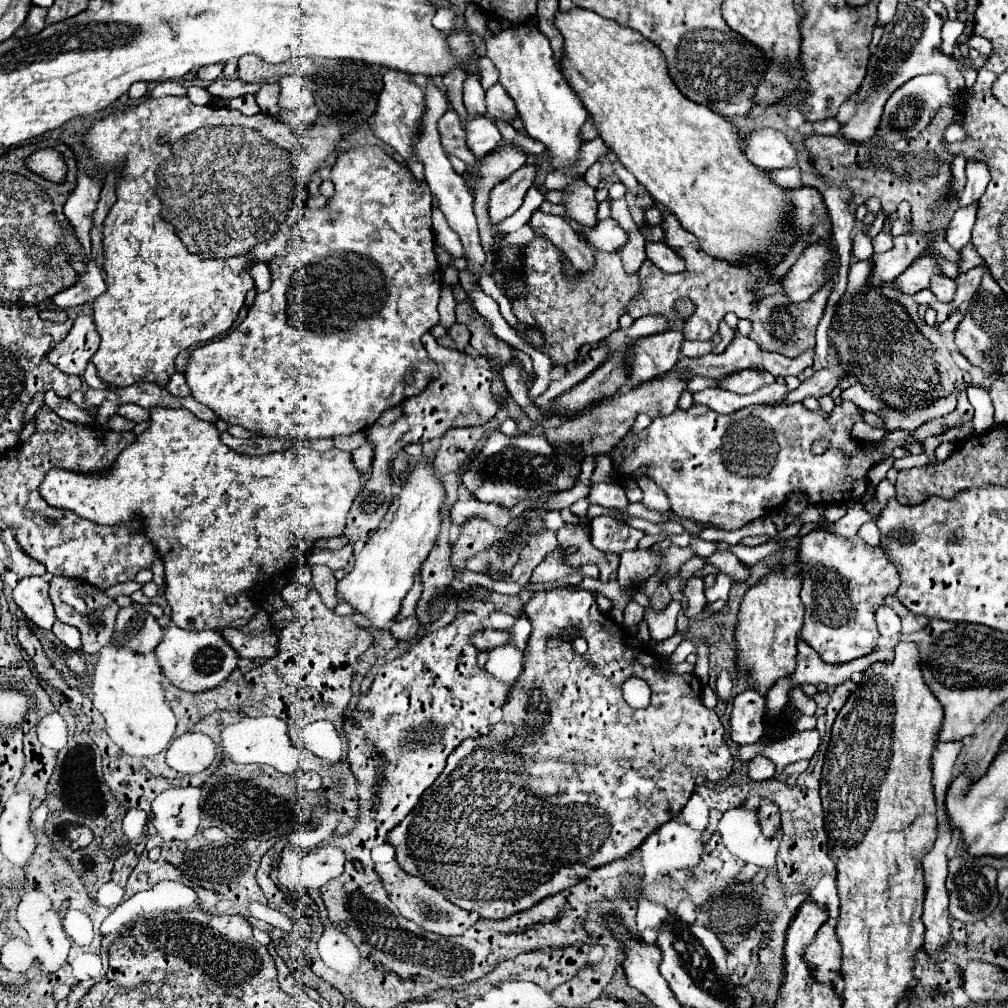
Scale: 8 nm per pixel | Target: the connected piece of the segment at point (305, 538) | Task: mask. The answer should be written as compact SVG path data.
M153 407L151 409L151 423L149 429L145 429L137 439L127 445L121 455L115 459L113 467L109 471L103 471L99 475L83 475L83 473L71 473L63 469L51 469L45 475L45 481L41 485L41 497L59 509L69 509L75 511L79 517L89 519L99 525L131 525L135 519L143 523L143 529L151 543L157 547L163 563L165 563L165 599L171 605L171 620L175 621L179 627L187 630L215 630L225 627L238 628L243 627L261 607L259 599L245 591L253 591L261 585L271 585L277 575L283 577L285 581L291 579L293 571L309 557L309 551L313 547L315 539L321 537L339 537L345 529L347 521L347 507L351 507L353 499L361 493L361 477L353 465L351 453L331 449L325 453L307 449L307 447L291 447L281 453L271 453L265 457L249 457L249 455L239 455L227 445L221 443L219 431L215 429L213 423L197 419L193 413L187 409L165 409L165 407Z

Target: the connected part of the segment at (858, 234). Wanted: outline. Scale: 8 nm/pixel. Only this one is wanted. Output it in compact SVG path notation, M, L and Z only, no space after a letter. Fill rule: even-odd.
M867 215L863 221L857 223L853 229L853 261L867 261L873 257L873 247L871 239L865 235L865 225L871 223L873 219Z

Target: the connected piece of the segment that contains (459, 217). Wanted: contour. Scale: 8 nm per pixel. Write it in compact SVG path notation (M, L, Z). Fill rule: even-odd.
M427 79L427 91L425 91L425 119L421 119L421 135L417 135L417 157L423 163L425 169L425 181L431 187L431 193L437 195L439 199L439 209L443 211L449 227L459 235L461 245L465 249L465 261L467 261L467 271L475 277L475 281L479 283L481 275L479 269L485 263L485 253L481 249L479 243L479 233L477 233L477 221L475 221L475 213L473 213L473 195L467 191L465 181L461 175L457 175L449 163L449 157L445 153L445 149L439 143L439 131L437 131L437 121L439 117L449 109L449 101L447 95L435 85L433 79Z

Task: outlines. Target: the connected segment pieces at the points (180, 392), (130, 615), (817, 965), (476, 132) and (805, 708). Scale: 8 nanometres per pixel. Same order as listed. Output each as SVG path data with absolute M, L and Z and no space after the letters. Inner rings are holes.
M175 373L175 375L171 377L171 381L169 381L169 385L167 385L167 391L173 393L175 397L187 397L187 395L191 393L189 387L187 387L187 383L185 383L185 375L183 375L183 373Z
M135 607L119 611L113 633L119 647L129 647L137 653L151 653L159 645L161 635L163 631L151 613Z
M827 919L817 931L817 939L805 947L805 963L819 983L833 981L833 973L841 969L841 945L835 935L835 919Z
M489 117L467 121L465 133L467 133L469 149L473 151L475 157L483 157L483 155L491 153L501 141L501 133L497 131L497 127L493 125L493 121Z
M799 687L791 689L791 693L789 693L789 703L791 703L797 711L801 711L803 715L815 715L815 709L817 709L815 701L813 701L811 697L807 697Z

